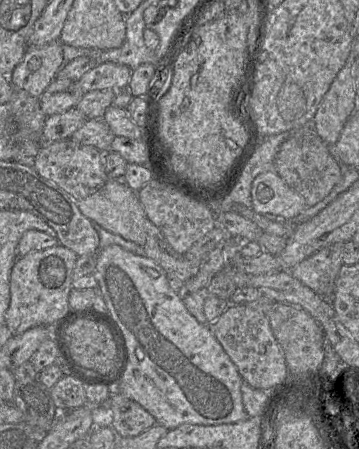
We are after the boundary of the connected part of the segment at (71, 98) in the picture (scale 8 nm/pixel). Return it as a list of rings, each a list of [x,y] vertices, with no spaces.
[[[54,78],[39,97],[39,103],[42,111],[48,117],[76,107],[84,94],[78,82],[67,78]]]

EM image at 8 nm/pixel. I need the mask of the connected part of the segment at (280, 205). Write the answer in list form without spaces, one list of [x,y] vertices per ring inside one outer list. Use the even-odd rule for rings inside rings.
[[[276,171],[263,172],[251,186],[252,209],[279,219],[292,219],[306,207],[304,198],[291,189]]]

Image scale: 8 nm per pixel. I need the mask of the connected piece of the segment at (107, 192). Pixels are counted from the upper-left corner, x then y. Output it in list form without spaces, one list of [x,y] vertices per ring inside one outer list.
[[[124,177],[122,180],[108,180],[97,192],[75,202],[84,216],[95,221],[107,231],[120,235],[141,247],[145,244],[151,222],[146,216],[137,193],[127,186]]]

